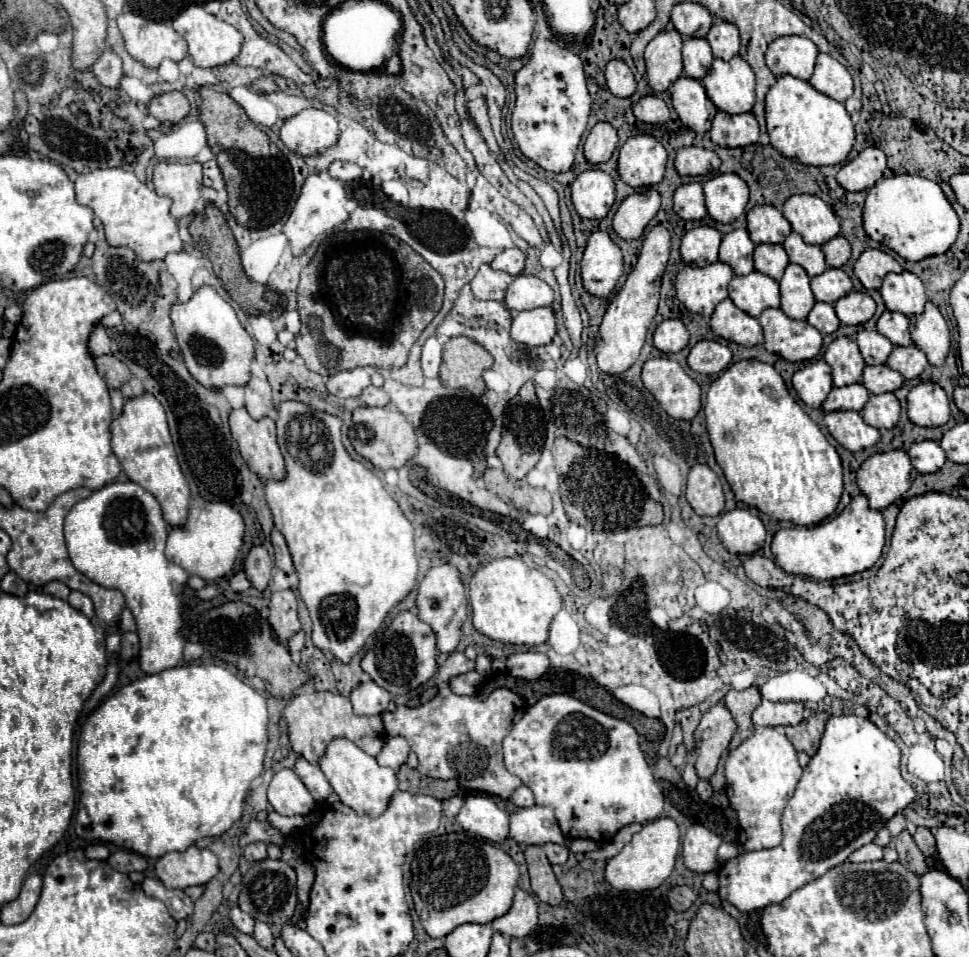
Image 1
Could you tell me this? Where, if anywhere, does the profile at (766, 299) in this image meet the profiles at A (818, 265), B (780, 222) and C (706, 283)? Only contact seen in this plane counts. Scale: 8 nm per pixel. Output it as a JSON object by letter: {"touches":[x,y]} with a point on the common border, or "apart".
{"A":"apart","B":"apart","C":{"touches":[728,284]}}

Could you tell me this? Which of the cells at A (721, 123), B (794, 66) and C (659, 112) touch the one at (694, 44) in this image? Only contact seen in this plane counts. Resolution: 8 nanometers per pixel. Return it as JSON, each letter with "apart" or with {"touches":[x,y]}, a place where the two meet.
{"A":"apart","B":"apart","C":"apart"}

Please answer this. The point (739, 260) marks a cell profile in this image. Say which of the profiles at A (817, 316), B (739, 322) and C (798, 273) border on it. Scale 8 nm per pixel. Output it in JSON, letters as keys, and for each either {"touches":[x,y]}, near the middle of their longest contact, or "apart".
{"A":"apart","B":"apart","C":"apart"}

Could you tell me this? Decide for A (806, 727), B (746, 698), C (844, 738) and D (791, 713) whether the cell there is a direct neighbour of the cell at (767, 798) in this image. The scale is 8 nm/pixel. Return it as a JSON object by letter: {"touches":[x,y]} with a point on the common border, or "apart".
{"A":{"touches":[790,740]},"B":{"touches":[747,737]},"C":{"touches":[780,823]},"D":{"touches":[770,725]}}

